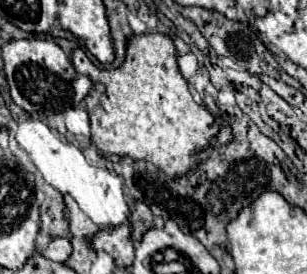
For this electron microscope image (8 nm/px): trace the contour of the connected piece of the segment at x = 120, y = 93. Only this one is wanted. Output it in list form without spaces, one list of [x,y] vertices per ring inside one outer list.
[[[131,35],[125,53],[125,61],[111,71],[93,65],[79,47],[71,53],[75,69],[93,81],[85,105],[91,121],[91,141],[99,151],[149,161],[167,175],[185,173],[193,165],[193,155],[209,143],[218,143],[220,152],[224,151],[233,138],[231,128],[193,101],[177,67],[175,45],[167,35]]]

